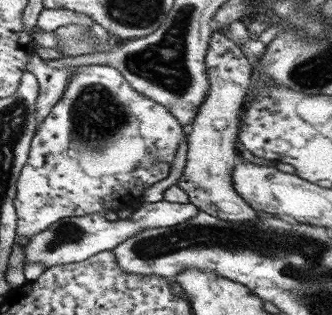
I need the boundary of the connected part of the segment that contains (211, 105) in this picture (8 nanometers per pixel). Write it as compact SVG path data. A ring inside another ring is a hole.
M212 32L208 39L204 64L208 92L190 123L192 131L185 140L188 147L186 164L175 185L187 194L188 203L197 207L199 212L234 224L252 224L258 212L238 196L231 179L232 168L238 157L234 145L239 130L239 113L250 91L251 64L240 47L218 32Z

